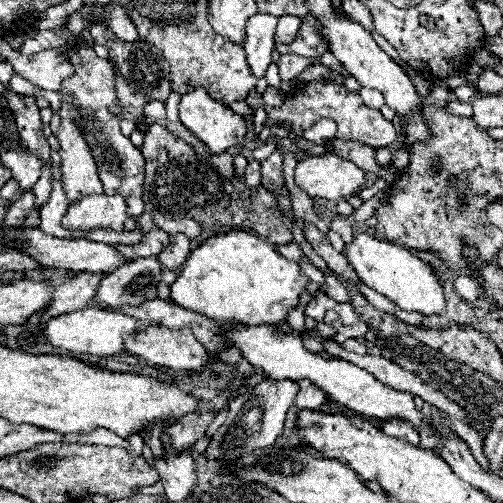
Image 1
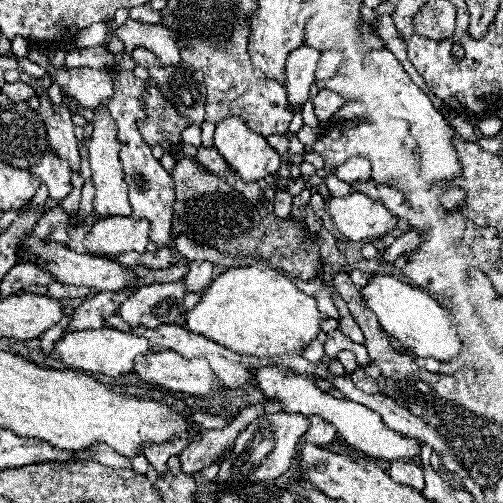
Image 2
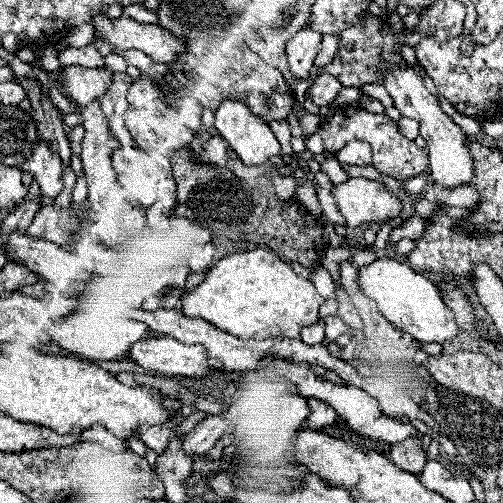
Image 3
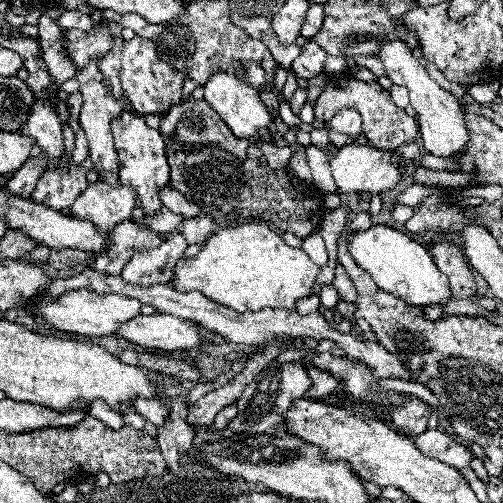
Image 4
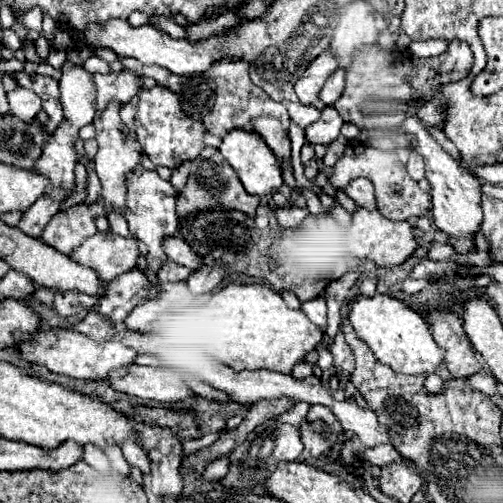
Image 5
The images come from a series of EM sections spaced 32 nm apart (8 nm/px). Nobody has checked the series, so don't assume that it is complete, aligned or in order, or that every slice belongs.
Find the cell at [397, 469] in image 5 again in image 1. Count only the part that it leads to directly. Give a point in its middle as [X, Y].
[395, 428]

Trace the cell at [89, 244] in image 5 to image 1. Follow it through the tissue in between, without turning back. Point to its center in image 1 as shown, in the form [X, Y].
[95, 212]

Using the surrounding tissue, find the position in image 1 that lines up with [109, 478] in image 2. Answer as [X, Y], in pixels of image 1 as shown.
[104, 458]

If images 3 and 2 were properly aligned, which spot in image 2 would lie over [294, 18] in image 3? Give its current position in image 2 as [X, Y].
[294, 33]

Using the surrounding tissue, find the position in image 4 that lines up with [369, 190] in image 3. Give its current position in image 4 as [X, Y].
[361, 158]

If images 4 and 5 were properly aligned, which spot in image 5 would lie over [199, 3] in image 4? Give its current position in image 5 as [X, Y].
[223, 59]

